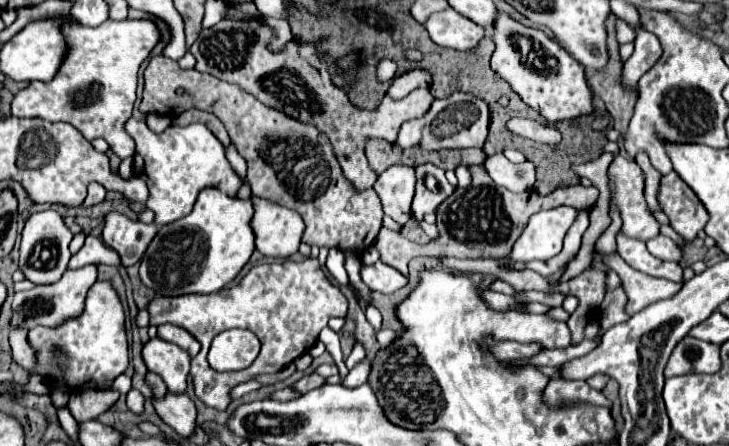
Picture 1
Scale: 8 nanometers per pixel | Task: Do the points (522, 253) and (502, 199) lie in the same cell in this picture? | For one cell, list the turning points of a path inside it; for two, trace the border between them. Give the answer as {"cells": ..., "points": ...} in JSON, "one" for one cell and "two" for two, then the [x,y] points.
{"cells":"two","points":[[508,258],[517,239],[528,225],[529,219],[535,213],[542,210],[556,209],[563,205],[576,207],[580,210]]}

